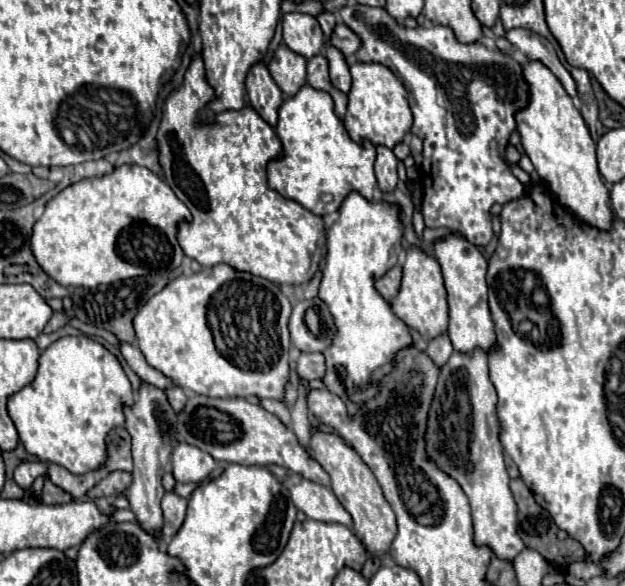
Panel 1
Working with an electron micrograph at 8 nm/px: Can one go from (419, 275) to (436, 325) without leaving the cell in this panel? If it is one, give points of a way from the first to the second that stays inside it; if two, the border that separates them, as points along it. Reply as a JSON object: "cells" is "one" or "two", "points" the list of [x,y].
{"cells":"one","points":[[430,321]]}

